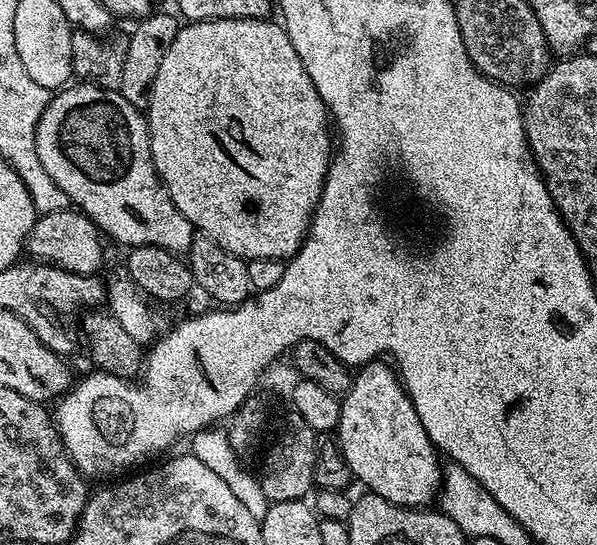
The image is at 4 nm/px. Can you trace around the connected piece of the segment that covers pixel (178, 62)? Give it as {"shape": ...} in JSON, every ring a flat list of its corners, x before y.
{"shape":[[218,19,217,21,193,21,191,23,181,24,178,35,174,35,174,43,170,43,170,48,166,50,165,57,162,58,162,64,158,66,158,75,154,75,152,90,148,96,148,107,146,110,146,120,148,122,148,138,150,139,150,155,156,168,156,174,160,176,160,182,164,189,170,195,174,207,182,211,182,215,192,225,196,233,205,233,218,247,230,251,230,255,238,255,244,261,253,261,254,259,278,259,284,261,290,259,300,248,302,243,308,238,308,229,312,226,312,217,316,214,316,204,324,190,324,180,328,178,328,166,334,160,334,137,328,134,328,125,330,129,330,114,328,108,324,106,322,95,318,95,318,87,314,87,314,79,306,75,306,67,302,67,302,59,298,59,298,51,294,51,294,43,290,43,290,35,285,31,283,24,272,22,272,19,259,21,258,19]]}

